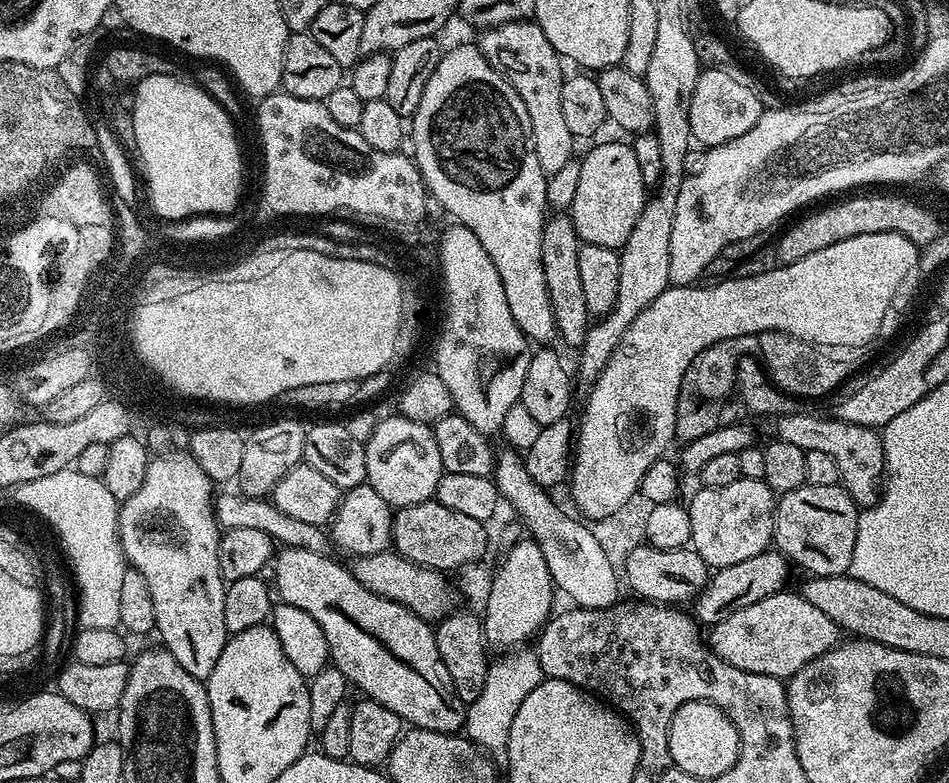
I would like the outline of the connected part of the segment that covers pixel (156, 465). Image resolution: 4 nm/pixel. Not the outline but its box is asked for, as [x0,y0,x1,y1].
[119,451,230,682]

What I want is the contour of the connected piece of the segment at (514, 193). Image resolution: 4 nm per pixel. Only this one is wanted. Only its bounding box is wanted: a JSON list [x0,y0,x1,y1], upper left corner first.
[410,43,558,345]

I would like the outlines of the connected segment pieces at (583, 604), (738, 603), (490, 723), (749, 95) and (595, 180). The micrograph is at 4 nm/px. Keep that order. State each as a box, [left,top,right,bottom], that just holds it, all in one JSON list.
[[494,446,621,608],[694,550,790,626],[464,648,546,760],[690,68,766,149],[570,140,646,248]]

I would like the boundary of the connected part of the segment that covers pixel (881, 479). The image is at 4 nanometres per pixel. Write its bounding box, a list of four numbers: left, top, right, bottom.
[775,410,886,509]

